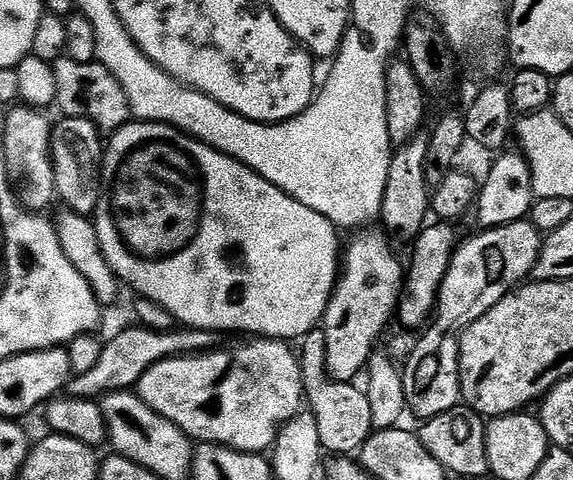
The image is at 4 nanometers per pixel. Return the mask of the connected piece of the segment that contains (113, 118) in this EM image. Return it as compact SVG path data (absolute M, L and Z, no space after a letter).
M64 56L58 58L53 67L56 74L55 101L58 108L63 109L62 113L66 117L89 120L103 136L114 134L116 130L120 130L122 126L132 121L131 105L125 96L125 88L121 88L121 84L117 84L117 76L113 76L113 72L109 72L109 68L105 68L98 60L89 63L78 63L77 60Z

